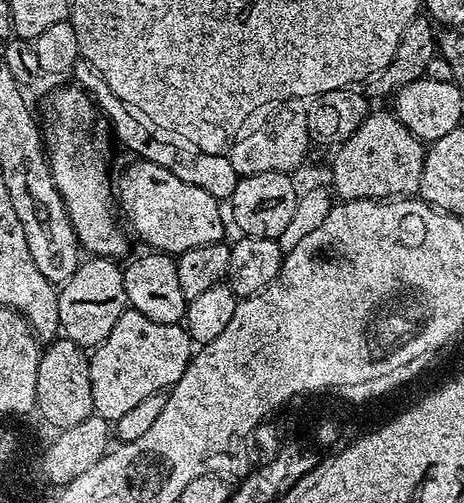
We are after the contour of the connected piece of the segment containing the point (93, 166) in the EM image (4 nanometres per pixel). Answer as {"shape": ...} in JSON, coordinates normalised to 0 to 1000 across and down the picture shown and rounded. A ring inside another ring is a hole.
{"shape":[[[149,171],[119,177],[106,191],[97,233],[88,231],[84,239],[106,336],[177,495],[200,509],[261,513],[278,485],[248,429],[252,402],[235,350],[235,306],[244,284],[239,252],[218,217],[183,183],[175,199],[157,199],[157,207],[149,207],[149,199],[157,199]]]}

